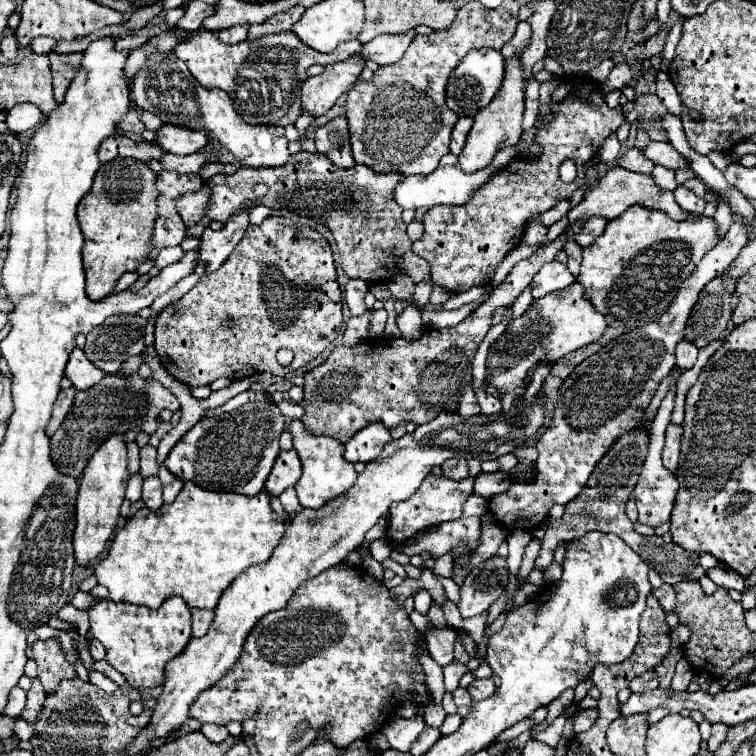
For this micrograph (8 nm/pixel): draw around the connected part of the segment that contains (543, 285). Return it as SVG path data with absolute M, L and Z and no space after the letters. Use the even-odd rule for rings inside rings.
M551 261L549 265L545 265L535 277L533 277L533 297L539 299L551 291L557 289L567 289L569 285L575 283L575 277L571 275L571 271L567 269L567 265L559 263L559 261Z

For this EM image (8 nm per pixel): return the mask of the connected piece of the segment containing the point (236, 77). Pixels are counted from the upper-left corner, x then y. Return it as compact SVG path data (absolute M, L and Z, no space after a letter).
M201 29L173 51L185 65L189 67L191 75L207 89L223 89L235 103L237 113L243 117L245 123L251 125L267 125L279 123L283 115L291 109L297 101L301 85L307 79L307 71L311 65L321 63L329 65L335 61L347 61L349 57L361 51L363 43L359 39L341 43L333 53L317 53L309 49L293 31L265 35L255 41L243 41L237 45L225 45L217 39L213 31Z

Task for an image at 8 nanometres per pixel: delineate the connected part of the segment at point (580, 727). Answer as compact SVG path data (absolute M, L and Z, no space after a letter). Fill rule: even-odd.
M585 709L585 711L581 711L577 715L577 719L575 719L575 727L573 727L575 733L583 733L583 731L591 729L595 725L597 717L599 717L599 711L597 709Z

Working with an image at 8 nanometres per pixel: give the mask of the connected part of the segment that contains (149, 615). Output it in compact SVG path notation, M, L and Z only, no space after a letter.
M169 597L157 611L143 605L99 601L91 611L91 635L99 639L107 651L107 663L121 671L129 685L137 689L159 687L163 683L163 669L169 659L179 655L191 639L191 609L181 597Z

